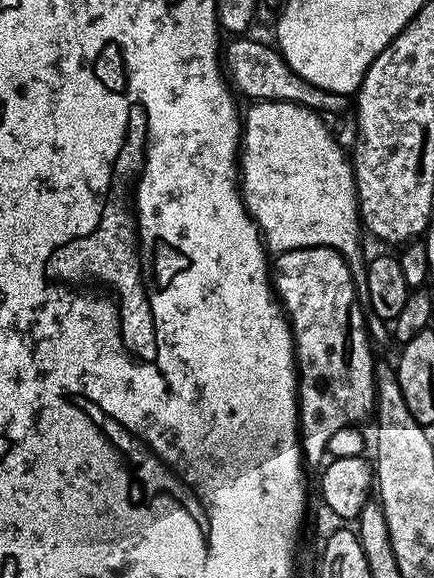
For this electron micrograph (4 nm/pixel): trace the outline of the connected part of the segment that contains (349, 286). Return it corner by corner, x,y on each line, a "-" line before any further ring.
311,246
277,253
270,266
273,291
292,328
292,341
296,344
300,449
309,467
319,467
325,461
328,441
334,432
338,432
338,428
356,426
374,410
374,357
372,346
368,343
368,330
364,327
366,310
361,299
360,302
356,299
358,282
352,279
352,274
353,267
329,246

